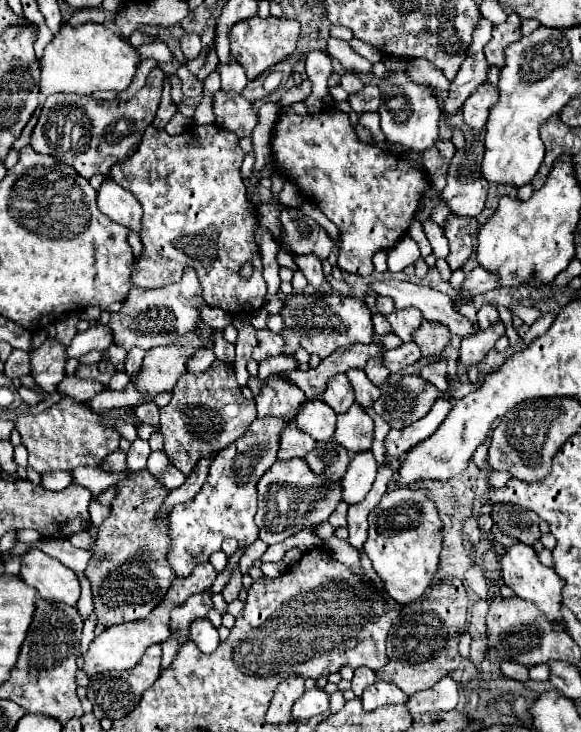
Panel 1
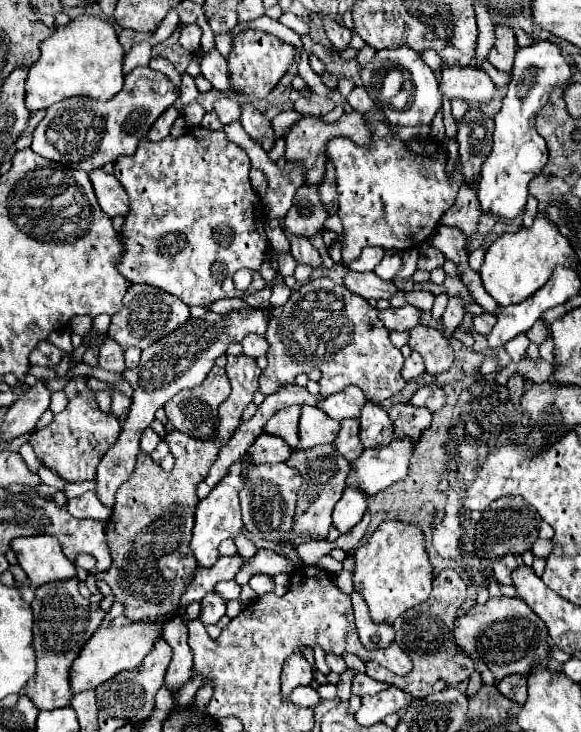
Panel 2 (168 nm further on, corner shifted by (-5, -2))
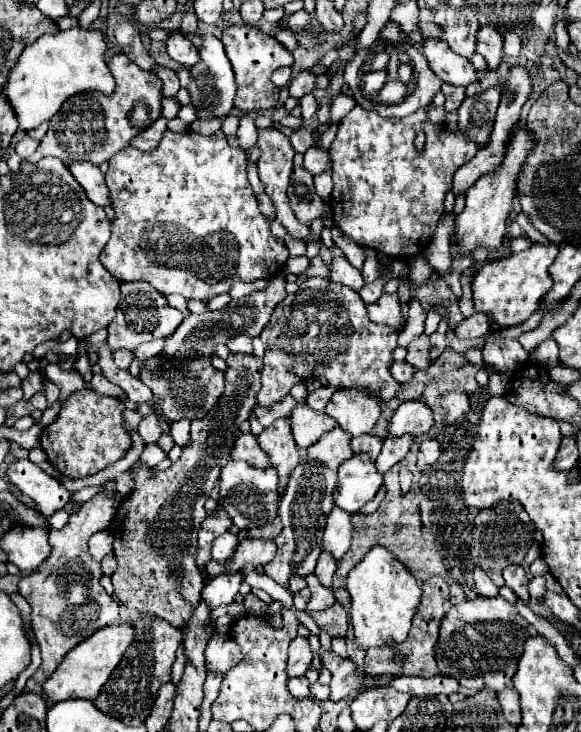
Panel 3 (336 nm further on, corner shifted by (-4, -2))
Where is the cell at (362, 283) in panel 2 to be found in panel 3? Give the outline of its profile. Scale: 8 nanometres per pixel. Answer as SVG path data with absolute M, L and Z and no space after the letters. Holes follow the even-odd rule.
M337 255L337 257L333 257L329 279L335 281L335 283L347 285L347 287L351 287L353 291L359 291L359 289L365 285L361 273L347 261L345 255Z

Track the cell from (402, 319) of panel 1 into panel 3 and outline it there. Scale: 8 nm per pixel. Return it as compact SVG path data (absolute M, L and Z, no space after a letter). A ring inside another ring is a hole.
M383 293L375 303L367 305L367 313L369 319L375 323L383 323L383 325L391 325L395 329L399 329L399 319L401 319L401 305L397 295L387 295Z

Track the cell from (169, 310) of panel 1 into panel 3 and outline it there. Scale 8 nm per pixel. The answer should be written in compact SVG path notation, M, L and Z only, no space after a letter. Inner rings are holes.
M135 281L135 283L121 283L121 301L117 305L117 315L107 327L109 337L107 343L111 349L137 349L141 343L169 337L183 321L183 313L179 309L169 307L167 299L159 295L149 283Z

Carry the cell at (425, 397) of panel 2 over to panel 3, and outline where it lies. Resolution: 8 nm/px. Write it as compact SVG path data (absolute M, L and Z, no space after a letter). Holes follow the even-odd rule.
M405 401L397 407L389 419L385 437L403 437L403 435L423 435L431 429L433 415L423 401Z

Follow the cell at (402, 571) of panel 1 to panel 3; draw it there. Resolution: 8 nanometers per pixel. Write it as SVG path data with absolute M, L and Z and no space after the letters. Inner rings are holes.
M373 547L367 557L363 557L347 577L347 591L351 595L349 623L359 649L367 651L371 647L383 647L407 639L411 619L417 613L421 599L421 583L387 549Z

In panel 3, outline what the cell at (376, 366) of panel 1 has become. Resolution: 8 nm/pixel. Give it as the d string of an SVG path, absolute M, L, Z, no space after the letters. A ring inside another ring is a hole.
M309 277L303 281L289 307L283 309L283 303L277 305L269 325L265 325L261 333L261 341L265 345L265 367L261 375L261 391L257 393L257 403L261 407L283 401L293 385L309 377L325 377L335 389L359 387L375 391L381 387L381 401L389 401L399 389L399 383L389 373L393 349L397 347L397 329L369 321L359 293L329 279ZM303 319L319 321L321 331L317 337L301 335Z

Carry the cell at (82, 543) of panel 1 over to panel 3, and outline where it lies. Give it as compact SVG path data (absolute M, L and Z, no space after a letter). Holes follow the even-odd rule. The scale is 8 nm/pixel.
M99 531L89 539L89 553L97 561L101 561L111 551L113 551L113 535L109 531Z

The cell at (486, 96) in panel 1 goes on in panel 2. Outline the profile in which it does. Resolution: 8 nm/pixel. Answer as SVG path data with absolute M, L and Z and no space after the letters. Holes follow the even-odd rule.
M444 65L440 79L442 95L452 99L464 99L470 107L480 107L492 101L498 93L490 77L476 67L448 67Z

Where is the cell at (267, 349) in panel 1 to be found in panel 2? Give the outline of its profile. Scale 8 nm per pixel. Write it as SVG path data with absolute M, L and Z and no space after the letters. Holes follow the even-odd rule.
M250 333L250 337L244 337L242 339L242 347L244 347L244 355L248 357L260 357L260 355L266 355L270 345L266 343L266 337L264 335L256 335L256 333Z

